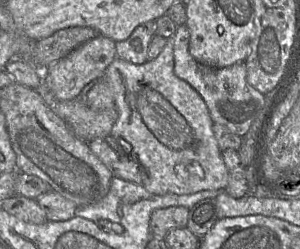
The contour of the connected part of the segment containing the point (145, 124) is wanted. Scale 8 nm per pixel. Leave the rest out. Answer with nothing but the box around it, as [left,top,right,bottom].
[103,35,229,195]

